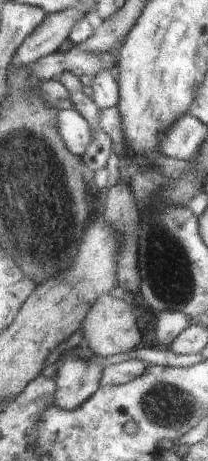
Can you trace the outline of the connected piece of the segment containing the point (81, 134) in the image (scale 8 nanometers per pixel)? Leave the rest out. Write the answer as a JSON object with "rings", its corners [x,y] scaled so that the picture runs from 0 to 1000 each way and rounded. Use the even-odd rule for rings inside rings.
{"rings":[[[356,234],[279,239],[264,267],[313,323],[365,343],[385,343],[438,306],[438,286],[404,254]]]}

